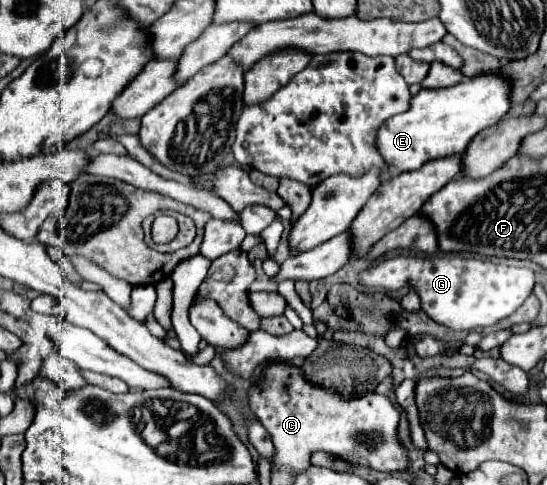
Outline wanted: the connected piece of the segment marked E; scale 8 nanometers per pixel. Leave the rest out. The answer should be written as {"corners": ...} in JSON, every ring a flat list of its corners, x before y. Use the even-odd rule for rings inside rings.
{"corners":[[484,74,442,90,422,88,412,96,406,112,392,116,378,128,376,148,386,164,398,172,416,170,428,160,460,154,480,130,496,124,508,112,508,88,508,80,500,74]]}

